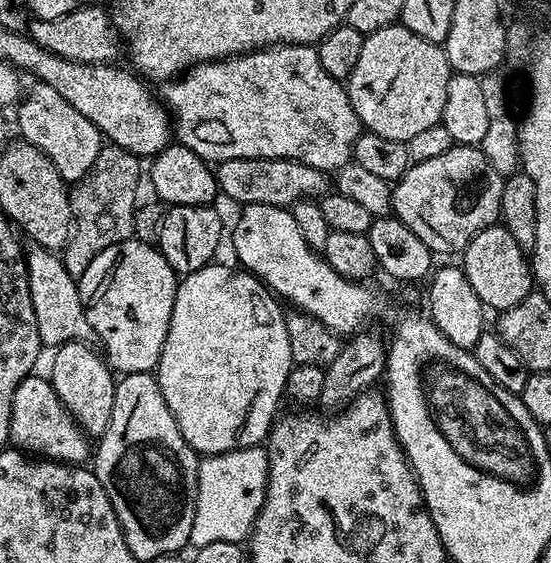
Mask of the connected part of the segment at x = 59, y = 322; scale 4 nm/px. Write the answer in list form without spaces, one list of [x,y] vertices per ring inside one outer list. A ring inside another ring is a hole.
[[[29,242],[24,247],[27,284],[31,288],[31,308],[35,308],[35,324],[39,328],[41,345],[56,348],[68,342],[94,341],[91,324],[87,324],[87,312],[83,308],[78,279],[72,278],[65,268],[60,253]]]

